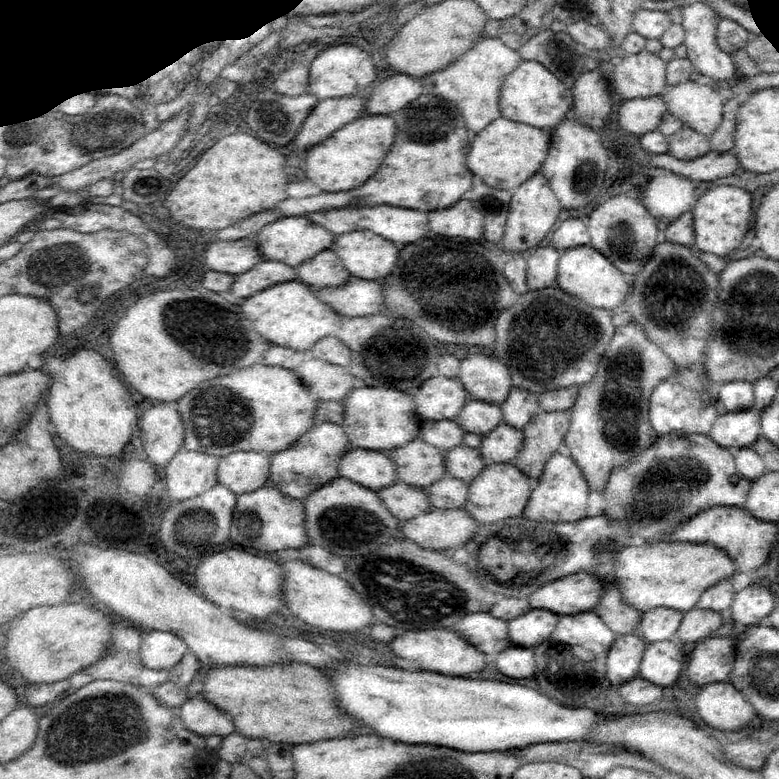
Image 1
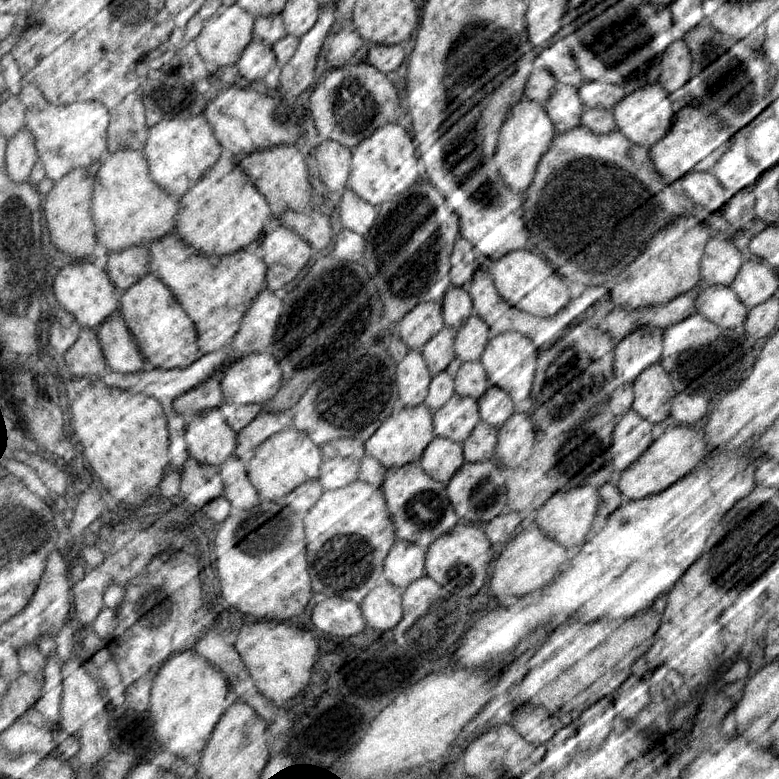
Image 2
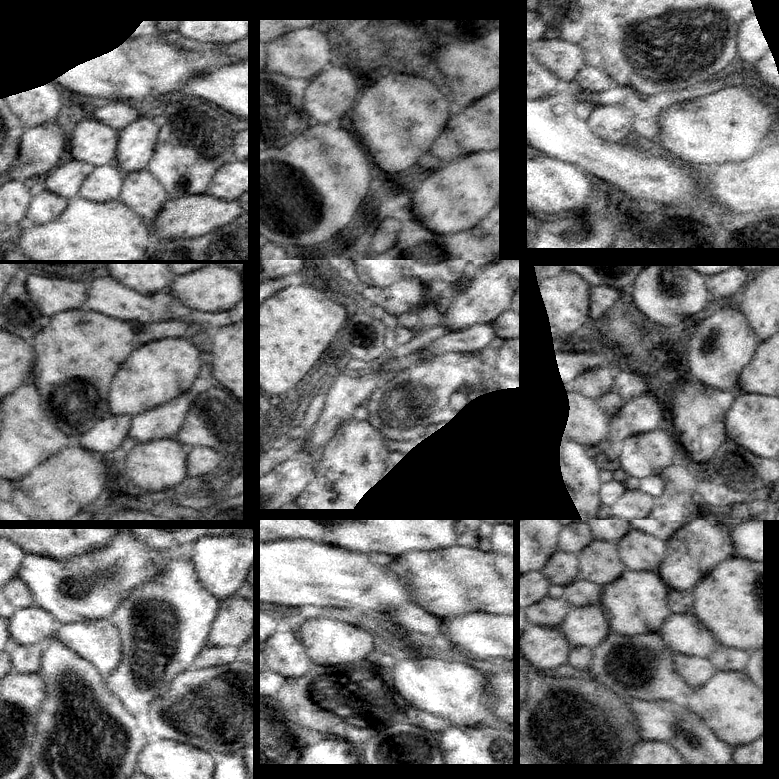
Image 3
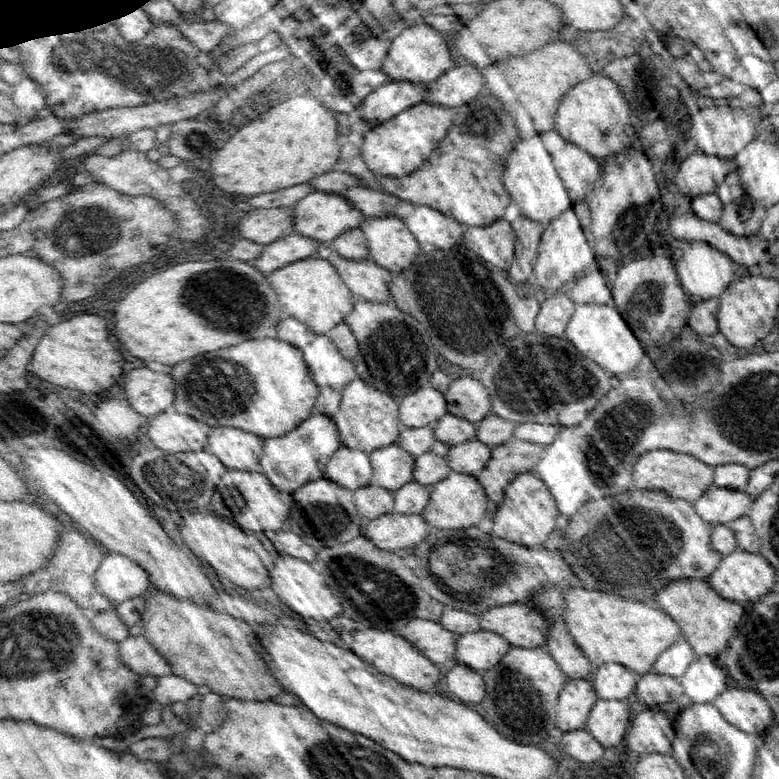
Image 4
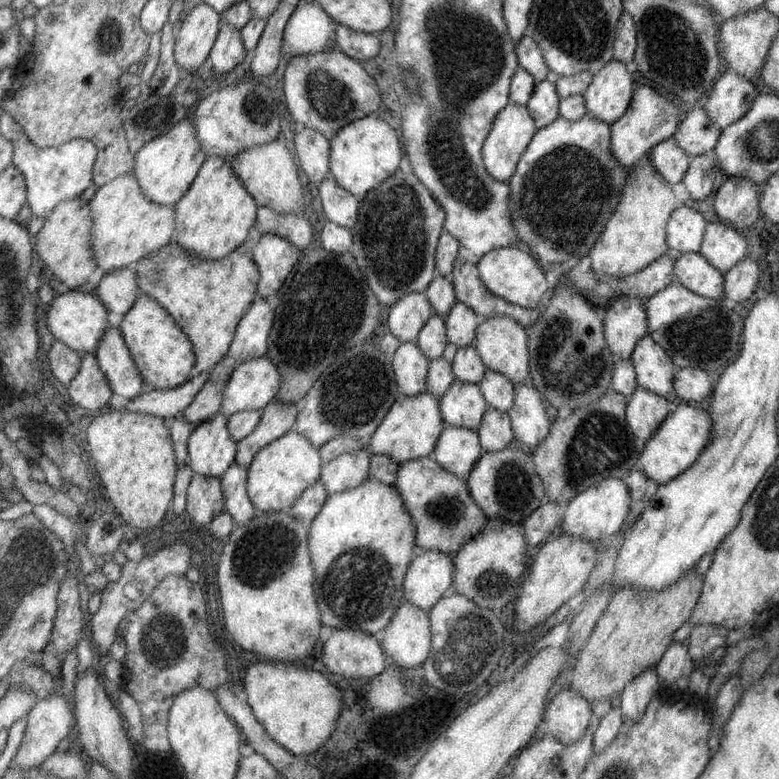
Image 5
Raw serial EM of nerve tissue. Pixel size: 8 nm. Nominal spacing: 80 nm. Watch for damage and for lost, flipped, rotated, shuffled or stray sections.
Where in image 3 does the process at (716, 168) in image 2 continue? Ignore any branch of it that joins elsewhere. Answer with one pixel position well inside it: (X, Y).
(9, 203)

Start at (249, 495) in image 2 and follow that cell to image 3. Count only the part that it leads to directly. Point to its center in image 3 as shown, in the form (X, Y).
(753, 755)

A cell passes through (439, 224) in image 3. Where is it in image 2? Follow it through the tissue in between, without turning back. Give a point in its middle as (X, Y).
(186, 699)

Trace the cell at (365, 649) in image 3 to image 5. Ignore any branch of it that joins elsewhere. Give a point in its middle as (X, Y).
(673, 448)

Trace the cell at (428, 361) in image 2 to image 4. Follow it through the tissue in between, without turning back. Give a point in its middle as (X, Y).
(453, 430)

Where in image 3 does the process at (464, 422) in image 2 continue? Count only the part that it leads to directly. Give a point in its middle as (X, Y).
(601, 561)

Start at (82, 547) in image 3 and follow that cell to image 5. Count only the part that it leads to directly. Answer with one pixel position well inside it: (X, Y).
(647, 120)

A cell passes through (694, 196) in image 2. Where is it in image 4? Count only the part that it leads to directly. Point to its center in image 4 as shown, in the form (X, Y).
(673, 662)

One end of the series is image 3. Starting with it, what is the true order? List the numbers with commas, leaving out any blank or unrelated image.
3, 1, 4, 5, 2

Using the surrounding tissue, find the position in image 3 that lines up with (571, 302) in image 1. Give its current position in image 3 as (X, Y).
(200, 742)

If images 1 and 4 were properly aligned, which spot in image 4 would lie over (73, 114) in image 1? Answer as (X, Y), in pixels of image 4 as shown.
(127, 40)

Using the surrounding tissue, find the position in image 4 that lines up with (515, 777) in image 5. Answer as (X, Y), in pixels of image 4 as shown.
(57, 530)

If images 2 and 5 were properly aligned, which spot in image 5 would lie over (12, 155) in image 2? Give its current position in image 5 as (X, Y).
(1, 201)

